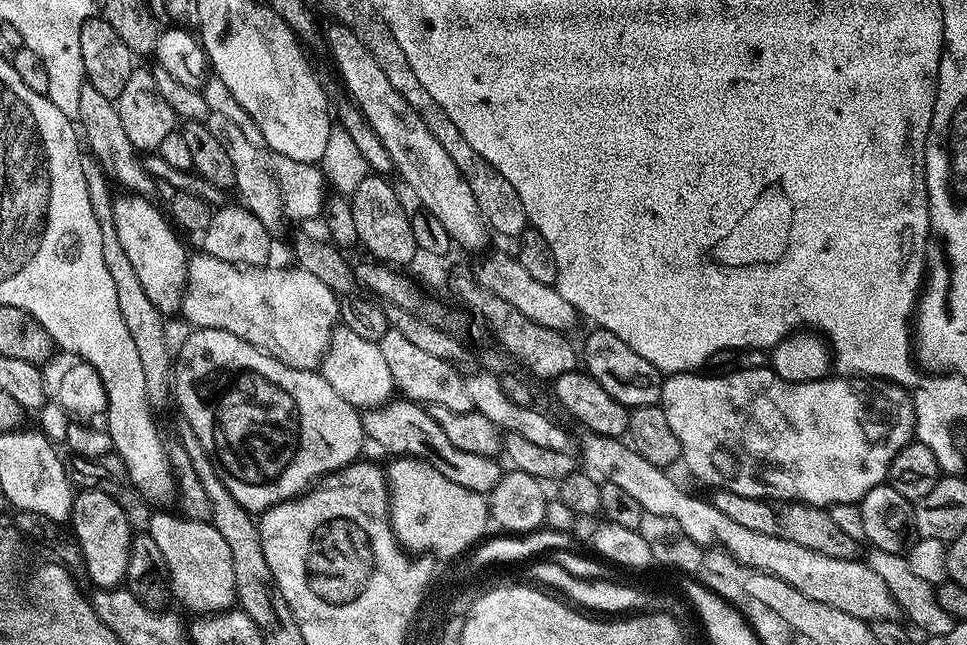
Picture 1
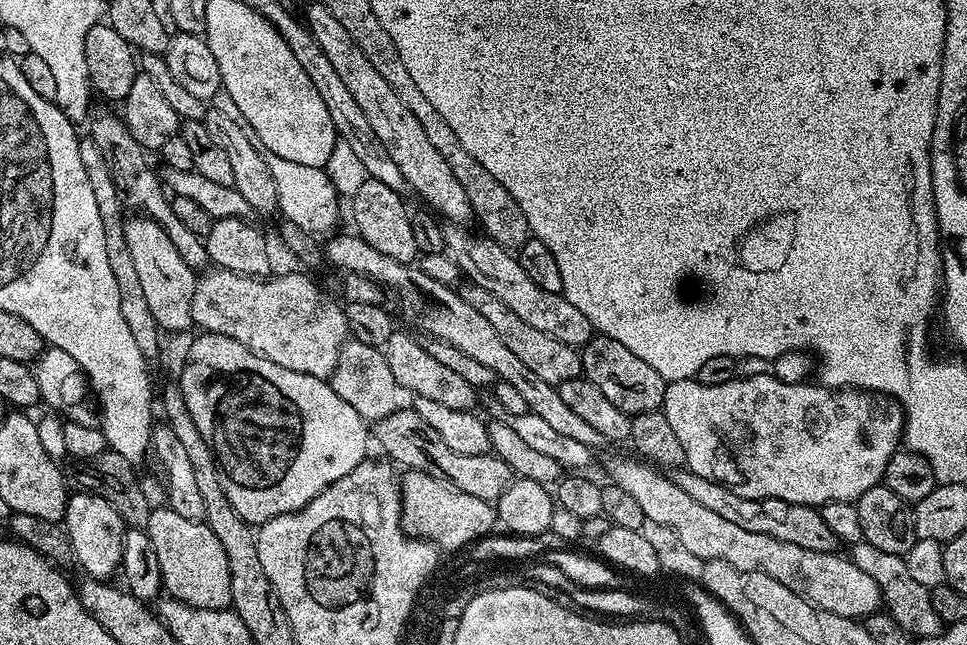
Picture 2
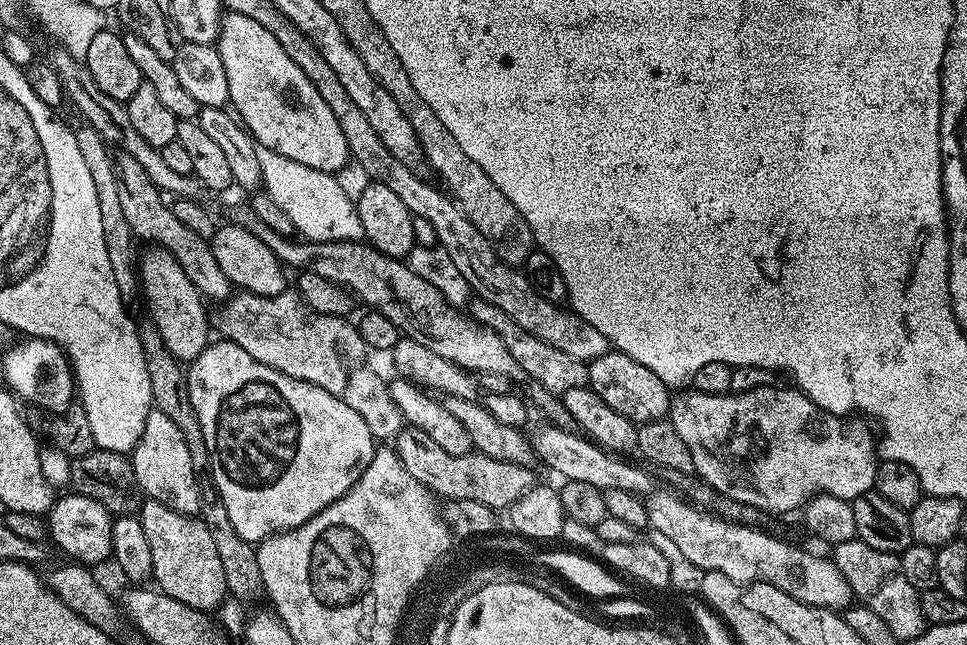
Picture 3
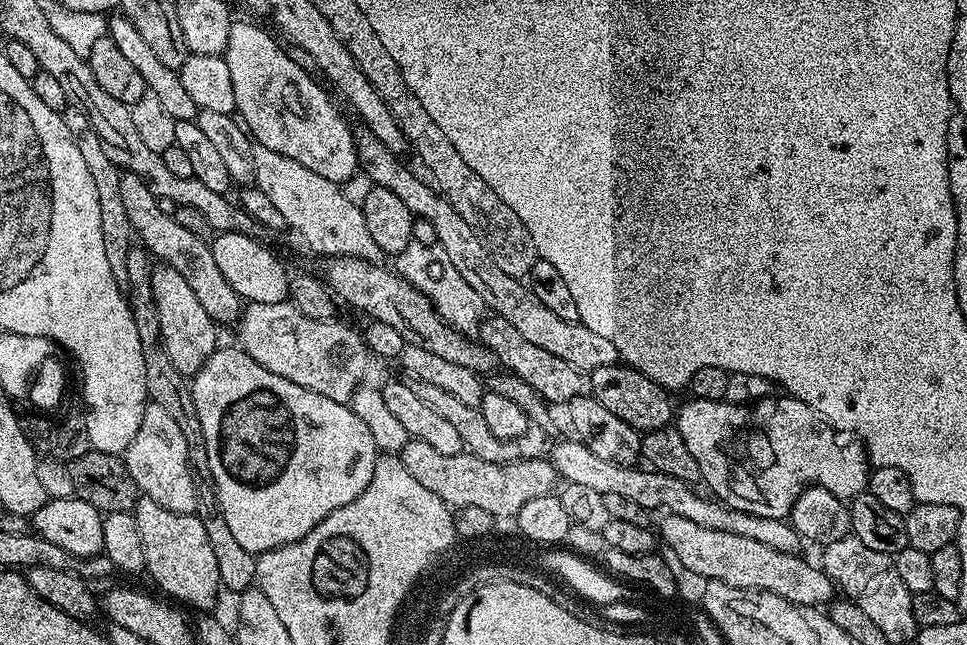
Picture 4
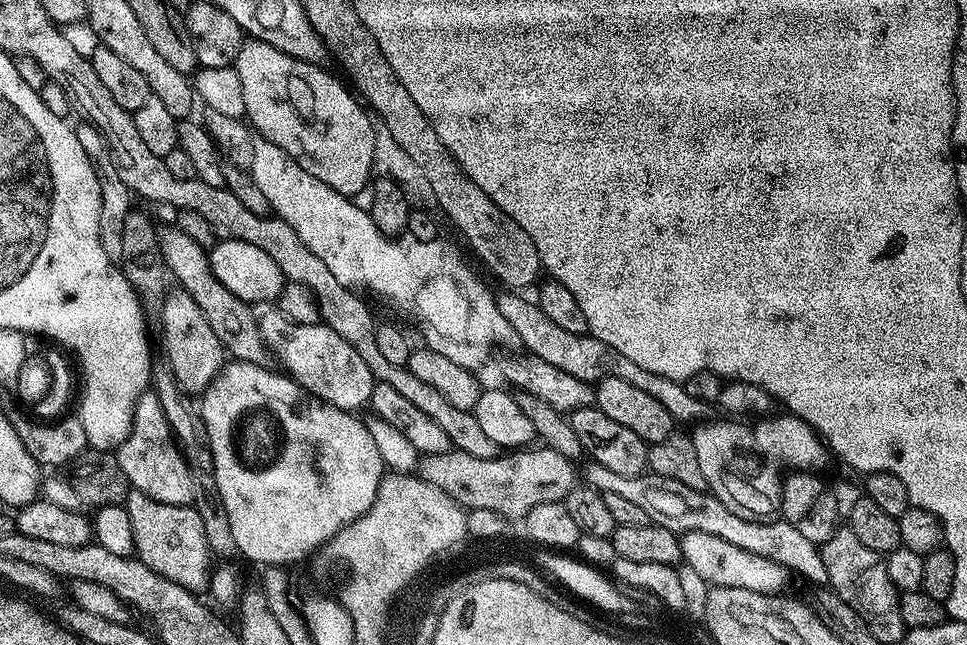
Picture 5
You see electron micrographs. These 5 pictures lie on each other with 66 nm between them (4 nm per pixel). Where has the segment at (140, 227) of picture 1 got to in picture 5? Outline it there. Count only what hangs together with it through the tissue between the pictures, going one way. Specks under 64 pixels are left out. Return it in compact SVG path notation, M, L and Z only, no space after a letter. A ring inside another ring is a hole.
M183 290L169 291L164 297L162 314L158 325L164 331L163 359L174 374L181 392L203 394L208 389L217 372L226 363L225 348L210 328L206 315L198 308L191 294Z

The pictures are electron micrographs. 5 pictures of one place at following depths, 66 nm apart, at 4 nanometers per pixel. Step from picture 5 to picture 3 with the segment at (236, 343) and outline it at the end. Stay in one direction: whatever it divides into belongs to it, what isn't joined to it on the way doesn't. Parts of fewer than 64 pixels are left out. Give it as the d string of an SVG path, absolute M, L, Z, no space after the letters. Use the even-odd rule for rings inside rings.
M125 150L118 152L114 156L118 198L121 199L121 209L124 211L126 222L129 223L133 235L141 241L143 241L142 239L148 240L144 242L154 243L174 254L179 266L190 278L190 282L194 283L195 288L201 292L201 295L204 295L207 299L214 298L216 302L227 299L231 295L232 285L222 273L222 270L219 269L211 243L198 237L194 230L187 229L175 217L171 205L150 178L150 174L146 174L146 170L142 170L138 158L131 156Z

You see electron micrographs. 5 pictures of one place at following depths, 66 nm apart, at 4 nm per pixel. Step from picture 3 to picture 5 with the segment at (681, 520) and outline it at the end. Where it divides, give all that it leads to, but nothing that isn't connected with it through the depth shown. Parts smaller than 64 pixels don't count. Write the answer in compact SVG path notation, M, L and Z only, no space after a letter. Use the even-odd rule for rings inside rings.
M686 532L680 536L680 554L687 571L698 575L710 586L717 588L745 588L764 596L776 596L788 584L790 572L776 561L760 557L748 549L734 546L724 538L712 534Z

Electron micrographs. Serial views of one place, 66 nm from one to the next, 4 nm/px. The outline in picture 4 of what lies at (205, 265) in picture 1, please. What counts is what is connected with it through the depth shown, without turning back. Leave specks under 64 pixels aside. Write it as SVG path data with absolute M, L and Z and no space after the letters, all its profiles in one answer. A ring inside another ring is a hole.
M288 300L248 304L241 311L238 319L238 327L240 326L238 344L247 356L254 358L254 362L278 374L278 378L286 378L306 390L314 390L326 398L334 398L334 402L339 404L348 404L356 389L365 379L364 371L368 368L370 351L359 331L355 332L350 325L339 324L338 321L339 319L336 318L315 320L307 317Z

